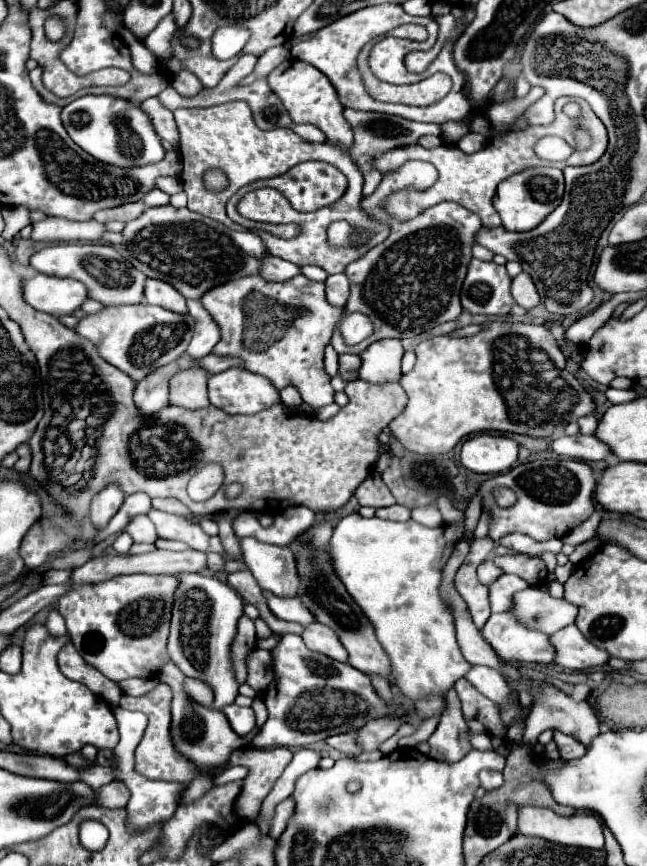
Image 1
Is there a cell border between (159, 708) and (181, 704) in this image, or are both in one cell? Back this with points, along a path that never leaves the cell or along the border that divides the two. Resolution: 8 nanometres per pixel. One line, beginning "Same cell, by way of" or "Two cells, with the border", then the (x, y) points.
Two cells, with the border (160, 682), (166, 683), (171, 688), (171, 735), (174, 746), (186, 758), (192, 760), (202, 772)

